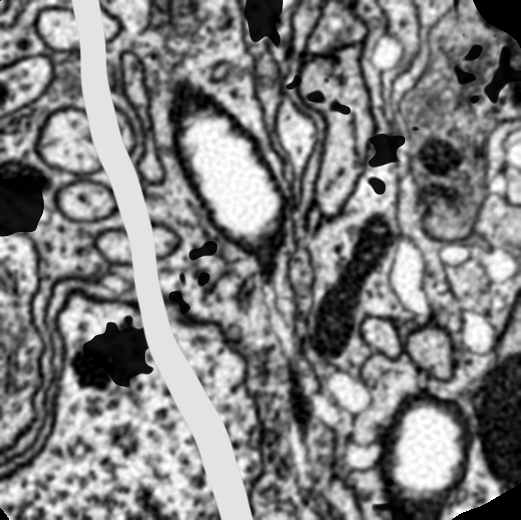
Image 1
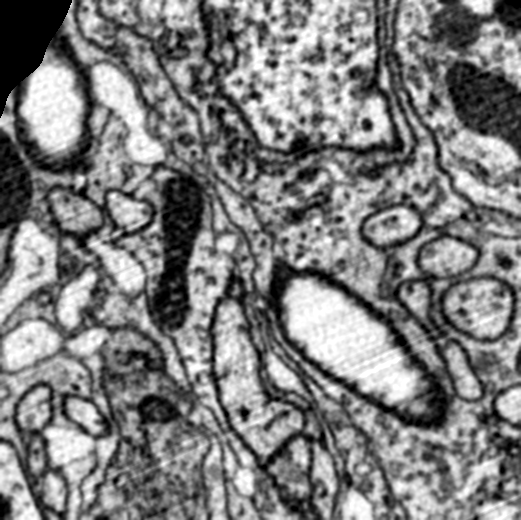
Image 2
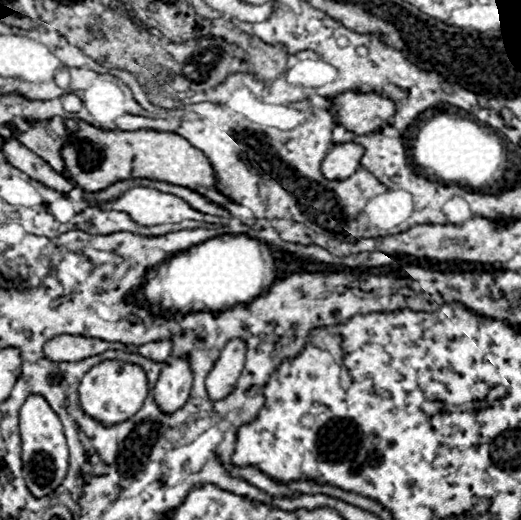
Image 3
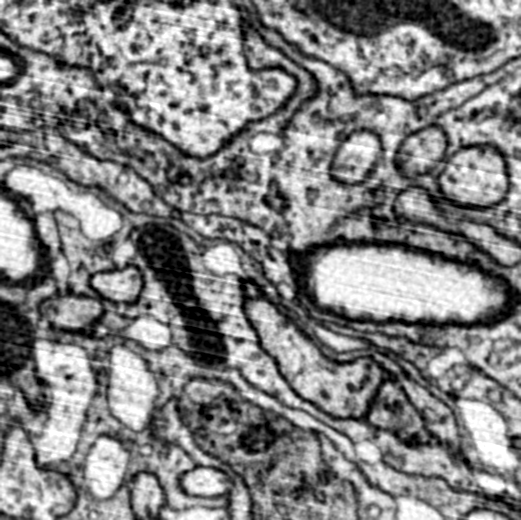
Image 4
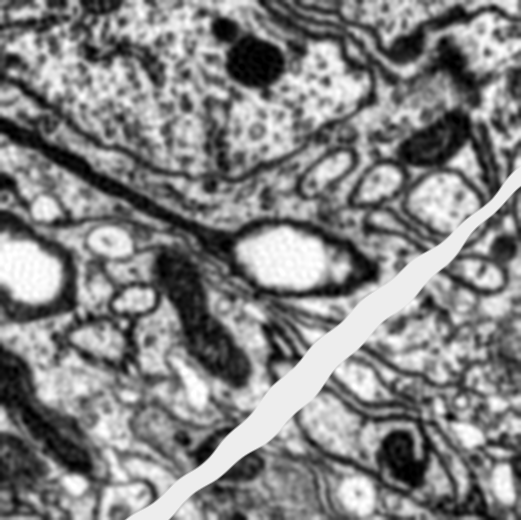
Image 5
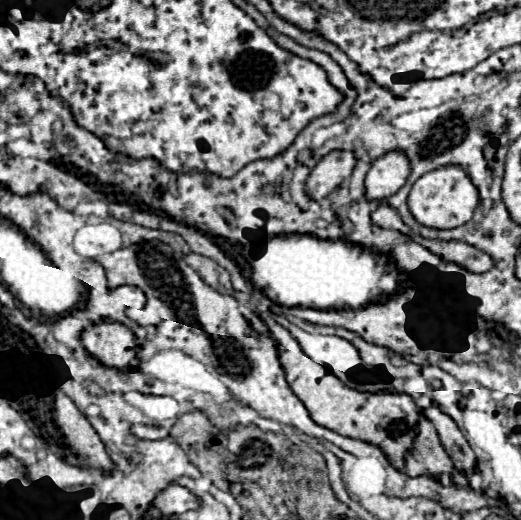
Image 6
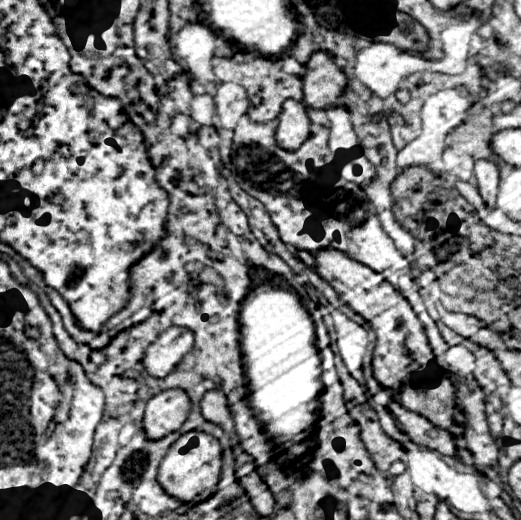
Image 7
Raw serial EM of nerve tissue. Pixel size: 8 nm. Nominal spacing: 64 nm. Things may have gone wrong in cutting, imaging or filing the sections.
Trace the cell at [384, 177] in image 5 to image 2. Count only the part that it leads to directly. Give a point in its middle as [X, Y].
[446, 258]

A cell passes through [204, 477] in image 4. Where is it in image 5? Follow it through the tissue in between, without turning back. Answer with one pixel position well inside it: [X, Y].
[119, 504]

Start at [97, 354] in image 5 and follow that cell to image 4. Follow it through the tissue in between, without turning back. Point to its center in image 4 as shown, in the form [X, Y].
[73, 313]

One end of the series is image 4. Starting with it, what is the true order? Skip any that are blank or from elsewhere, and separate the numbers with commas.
4, 2, 7, 1, 6, 3, 5

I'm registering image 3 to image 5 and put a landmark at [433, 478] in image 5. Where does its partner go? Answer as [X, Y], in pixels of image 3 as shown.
[39, 138]

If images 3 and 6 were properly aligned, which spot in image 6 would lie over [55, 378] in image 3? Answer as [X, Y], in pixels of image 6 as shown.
[487, 237]

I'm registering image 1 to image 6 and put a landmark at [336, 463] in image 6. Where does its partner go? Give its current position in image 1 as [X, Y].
[403, 86]

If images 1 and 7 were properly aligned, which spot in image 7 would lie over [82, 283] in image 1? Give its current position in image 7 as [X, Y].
[116, 346]

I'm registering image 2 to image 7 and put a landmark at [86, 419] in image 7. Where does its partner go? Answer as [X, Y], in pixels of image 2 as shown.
[487, 195]

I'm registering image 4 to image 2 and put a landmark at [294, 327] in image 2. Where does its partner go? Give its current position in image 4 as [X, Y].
[325, 299]

